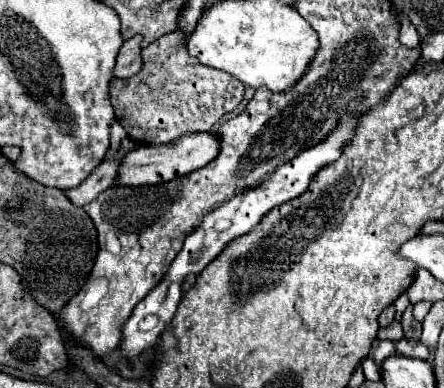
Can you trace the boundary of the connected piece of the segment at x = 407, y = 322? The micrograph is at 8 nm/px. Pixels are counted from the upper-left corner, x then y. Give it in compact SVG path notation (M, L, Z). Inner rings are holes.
M412 304L404 310L404 314L402 314L402 328L404 328L404 336L406 336L406 338L414 338L414 340L418 340L418 338L420 338L420 326L422 326L422 324L414 320L412 311Z

